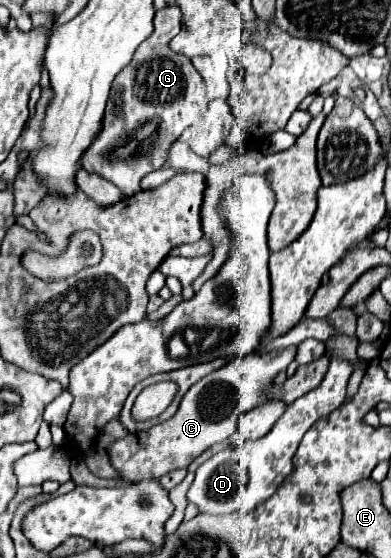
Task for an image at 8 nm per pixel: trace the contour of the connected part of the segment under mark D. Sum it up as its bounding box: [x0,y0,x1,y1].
[188,358,352,514]

